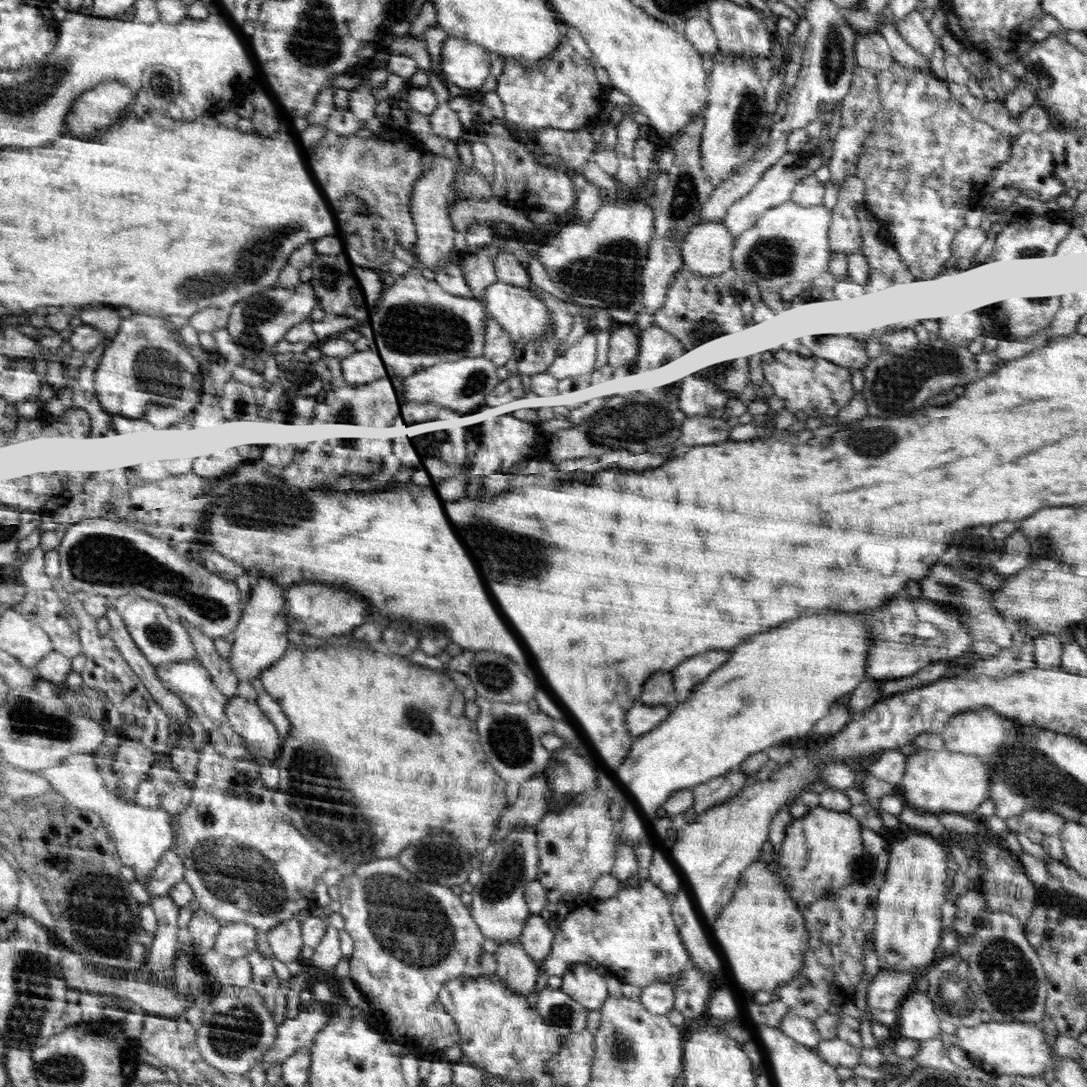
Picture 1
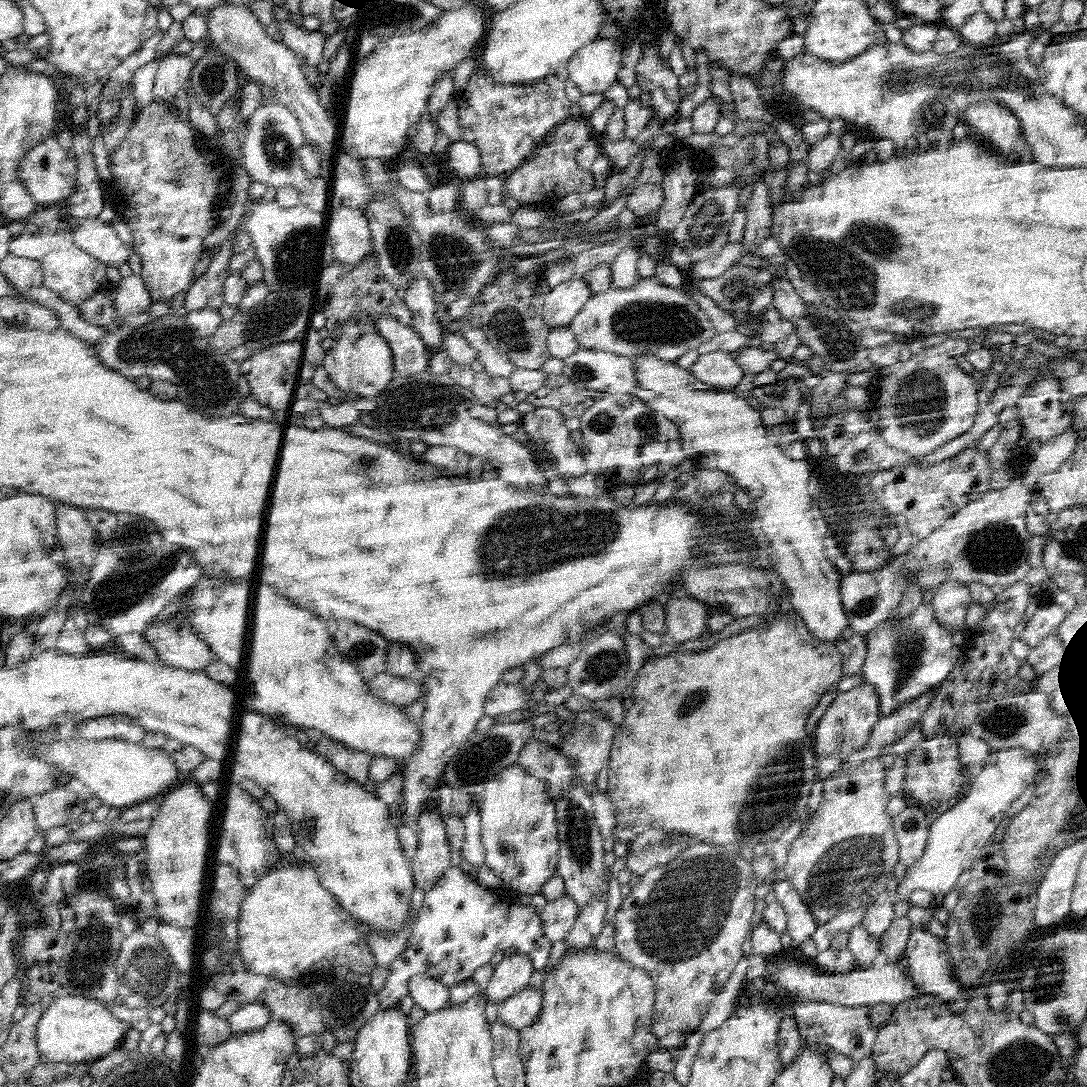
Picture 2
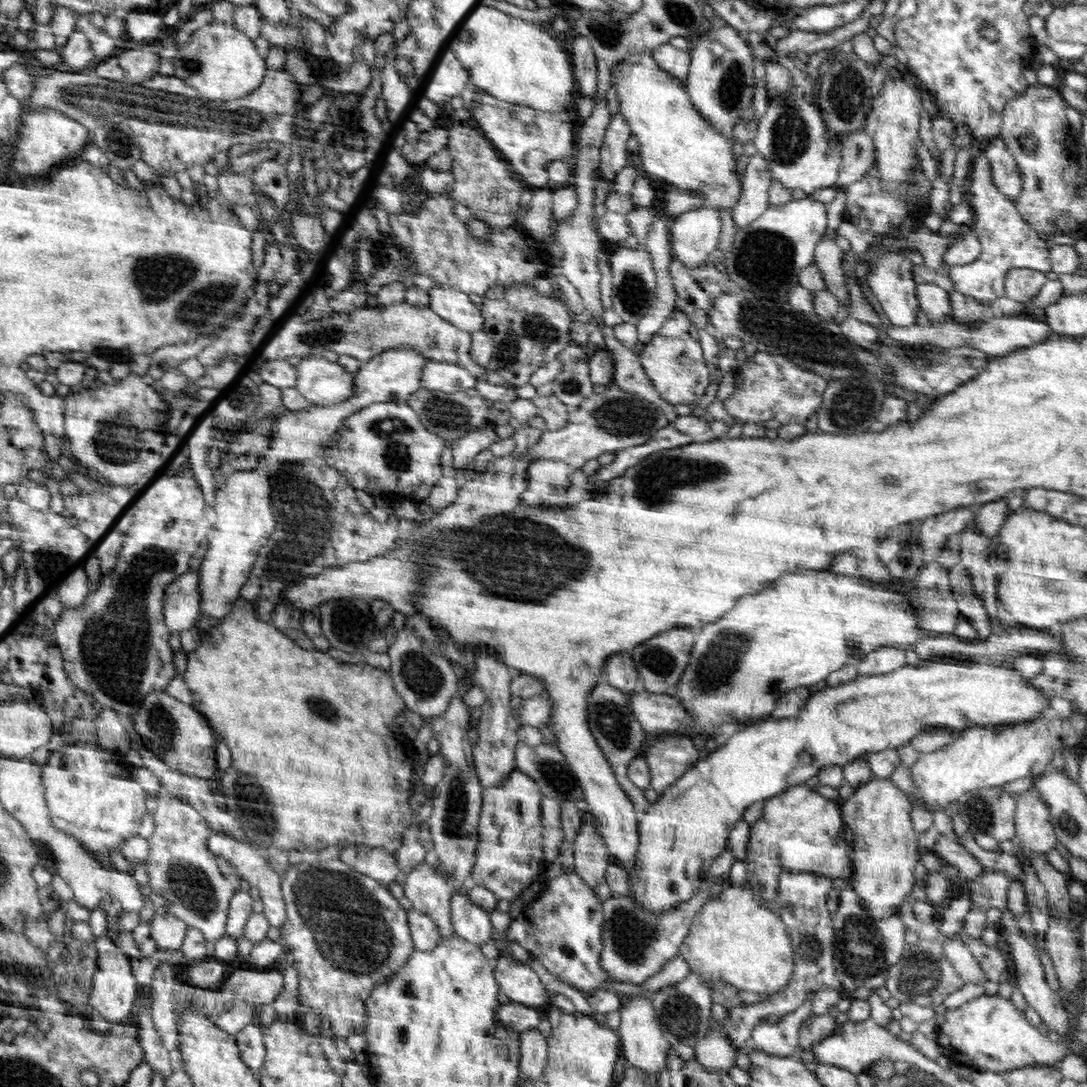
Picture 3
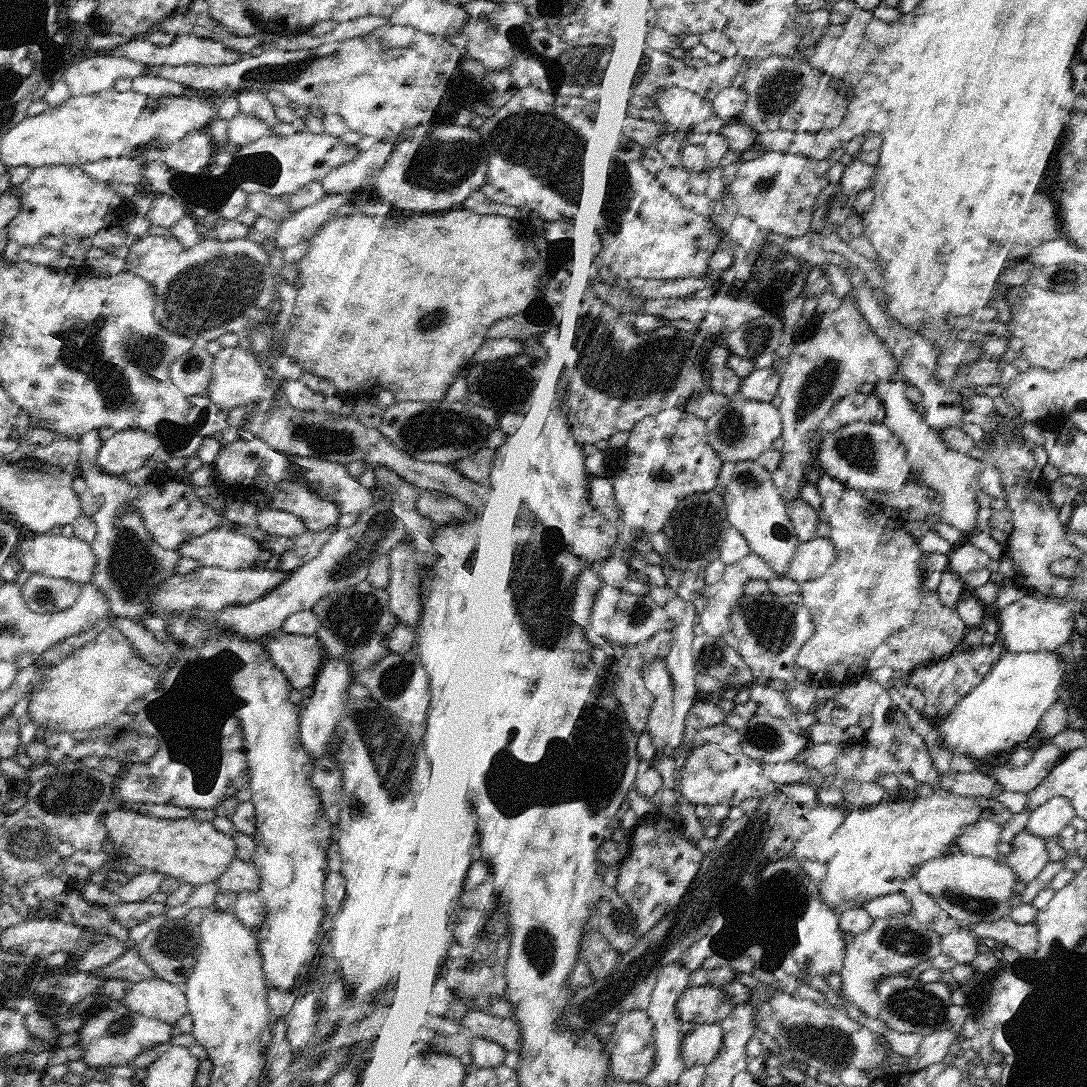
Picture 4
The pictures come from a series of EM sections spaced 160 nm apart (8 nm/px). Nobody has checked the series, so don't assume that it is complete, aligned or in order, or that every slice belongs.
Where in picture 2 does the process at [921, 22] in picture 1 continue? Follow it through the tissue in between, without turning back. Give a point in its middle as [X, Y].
[174, 70]

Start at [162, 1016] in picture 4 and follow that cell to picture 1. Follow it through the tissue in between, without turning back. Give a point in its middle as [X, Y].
[1080, 844]

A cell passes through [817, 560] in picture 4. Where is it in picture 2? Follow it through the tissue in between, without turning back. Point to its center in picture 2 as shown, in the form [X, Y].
[563, 301]

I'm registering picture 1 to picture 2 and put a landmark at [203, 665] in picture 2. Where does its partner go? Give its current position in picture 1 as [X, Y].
[896, 674]

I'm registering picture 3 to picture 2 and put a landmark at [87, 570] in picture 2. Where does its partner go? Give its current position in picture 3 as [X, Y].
[959, 579]

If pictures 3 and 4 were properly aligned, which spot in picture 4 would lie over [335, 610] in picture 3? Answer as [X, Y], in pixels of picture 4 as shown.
[516, 369]

